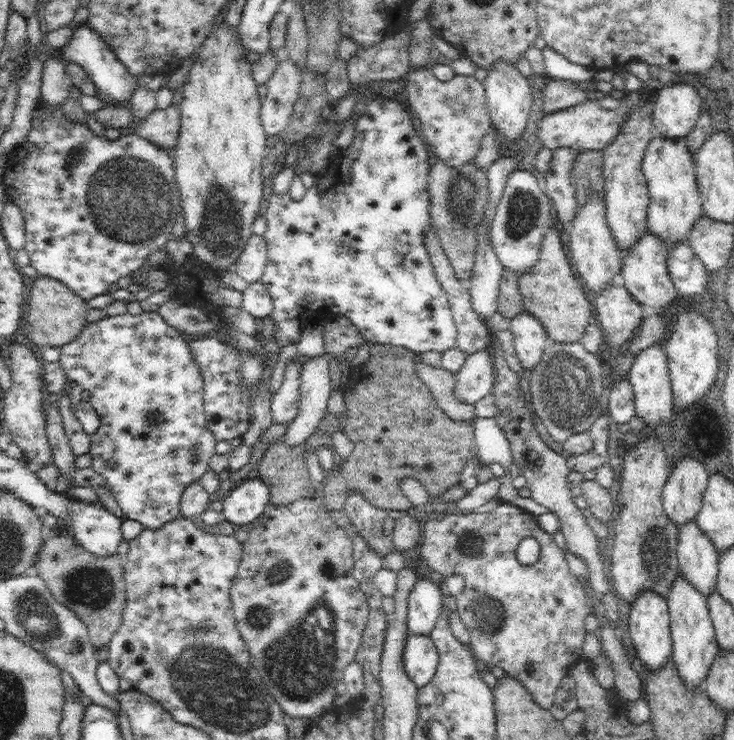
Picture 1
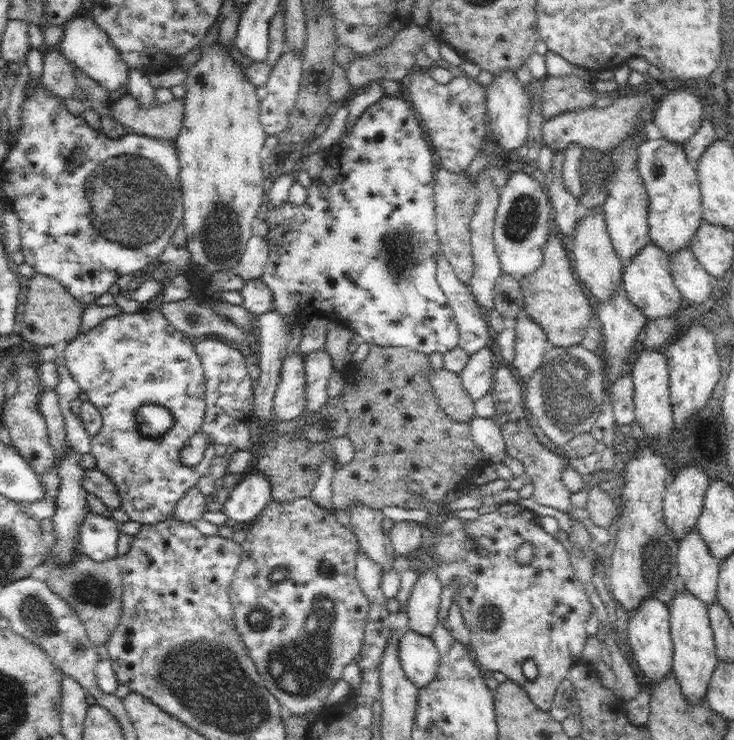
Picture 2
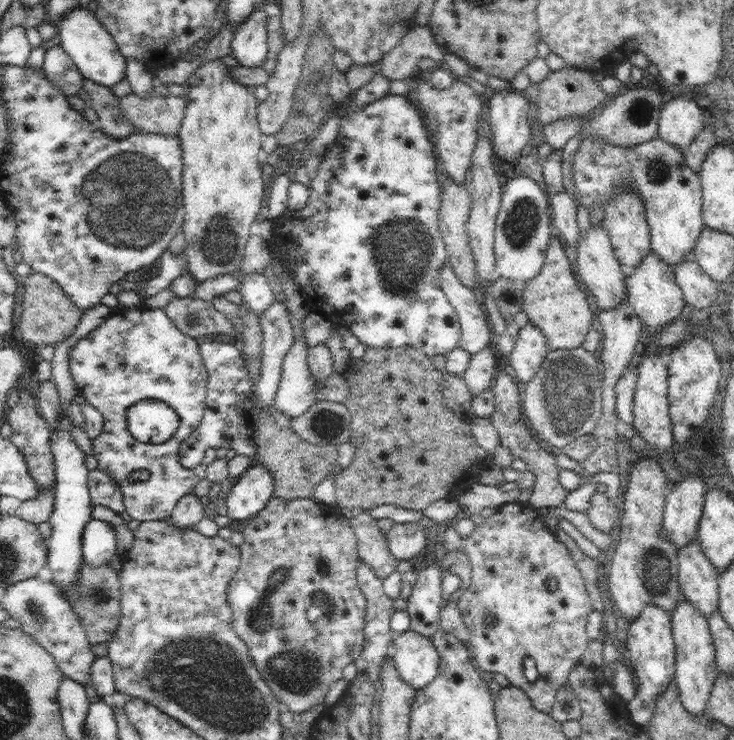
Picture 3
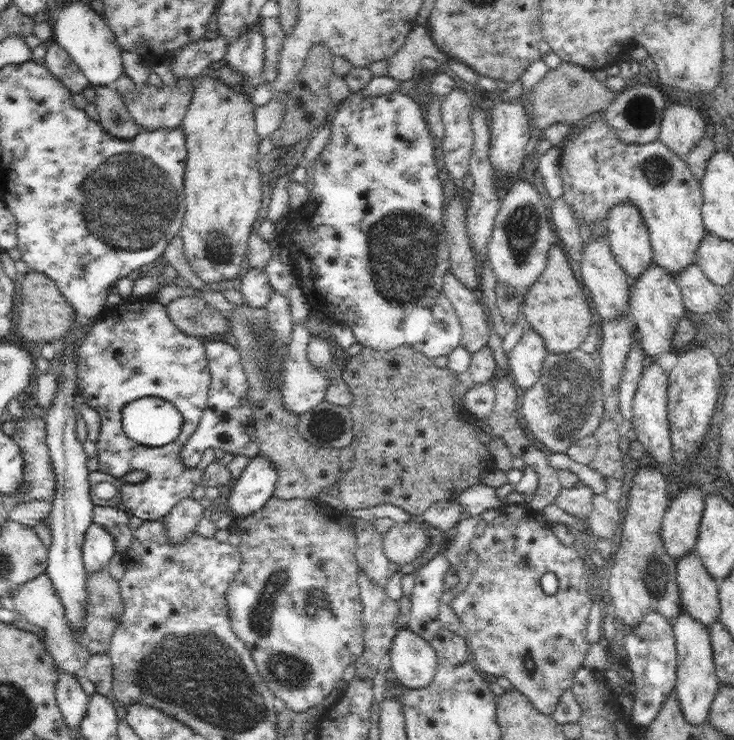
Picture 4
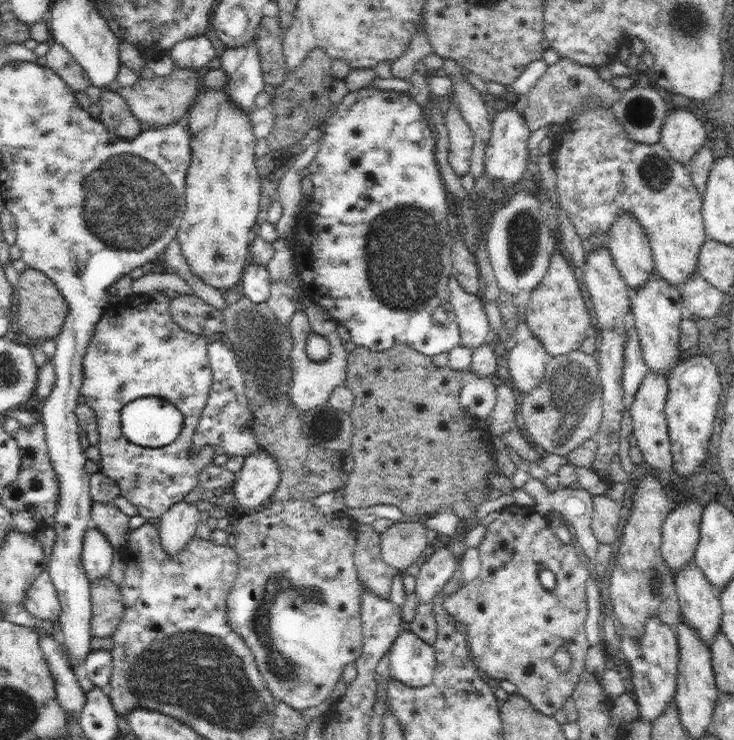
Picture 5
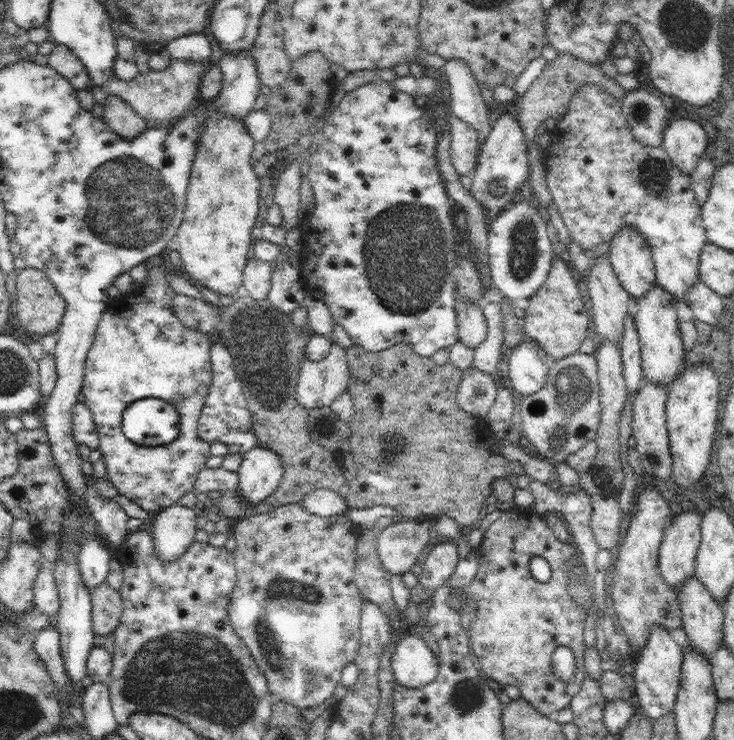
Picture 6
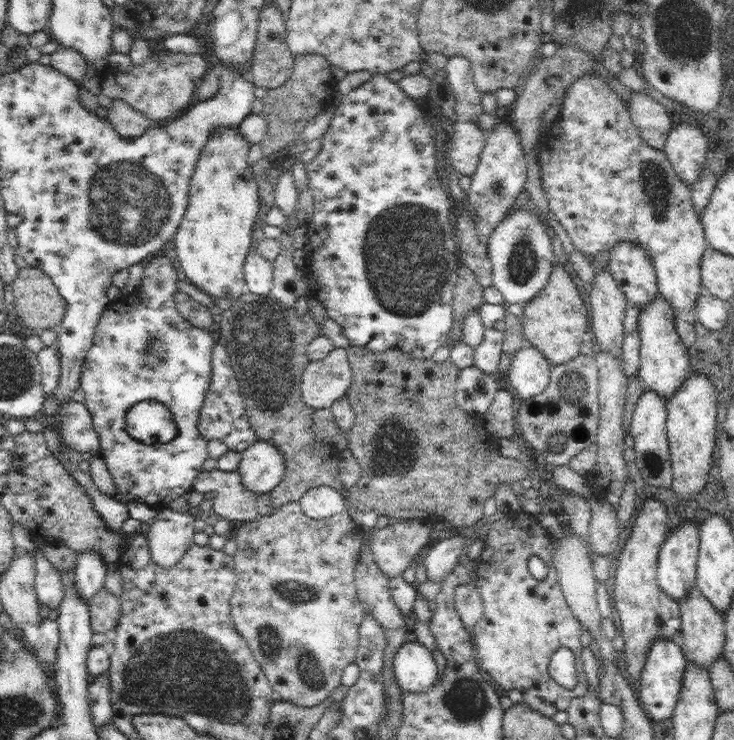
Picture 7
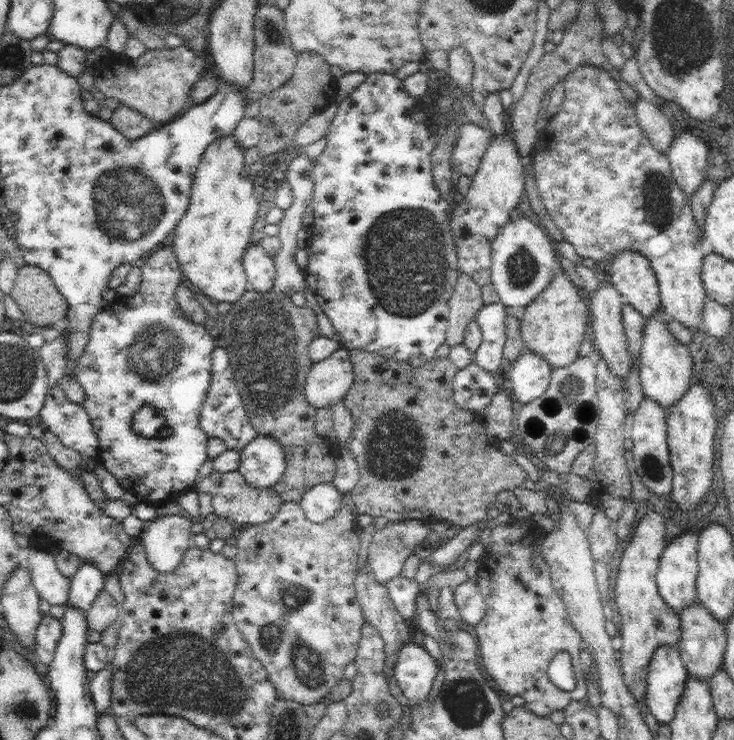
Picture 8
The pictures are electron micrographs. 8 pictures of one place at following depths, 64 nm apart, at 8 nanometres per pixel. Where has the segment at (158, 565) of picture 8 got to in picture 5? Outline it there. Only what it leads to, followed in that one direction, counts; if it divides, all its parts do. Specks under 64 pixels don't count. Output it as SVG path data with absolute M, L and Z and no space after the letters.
M181 500L173 508L169 508L159 520L161 546L165 548L165 554L173 556L179 554L179 550L187 548L189 540L195 536L199 524L199 510L191 502Z

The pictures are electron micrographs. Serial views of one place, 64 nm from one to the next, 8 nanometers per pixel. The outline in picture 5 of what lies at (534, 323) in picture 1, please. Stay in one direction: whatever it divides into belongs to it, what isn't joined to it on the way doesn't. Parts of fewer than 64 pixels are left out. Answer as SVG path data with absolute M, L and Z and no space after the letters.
M519 322L515 332L517 332L517 342L503 356L507 360L505 366L509 368L509 376L511 376L509 384L513 384L517 394L523 396L541 382L549 354L545 352L537 336L533 336L529 326Z

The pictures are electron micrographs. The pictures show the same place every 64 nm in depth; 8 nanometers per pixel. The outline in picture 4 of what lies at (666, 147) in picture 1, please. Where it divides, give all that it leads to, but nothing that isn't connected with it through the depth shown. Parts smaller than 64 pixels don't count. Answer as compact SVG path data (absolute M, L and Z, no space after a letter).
M603 118L591 120L587 126L589 128L581 130L573 142L567 140L565 148L561 148L563 196L575 218L585 220L591 226L593 220L605 220L615 204L623 200L633 202L647 226L653 262L673 276L679 274L693 264L705 236L701 220L701 182L687 168L687 162L659 140L649 144L623 144L615 138L615 130L605 126Z

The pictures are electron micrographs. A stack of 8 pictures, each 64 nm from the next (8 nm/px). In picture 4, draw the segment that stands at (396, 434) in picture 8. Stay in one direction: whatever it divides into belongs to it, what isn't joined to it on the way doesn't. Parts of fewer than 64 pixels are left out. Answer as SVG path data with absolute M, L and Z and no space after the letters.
M363 346L357 356L351 356L339 378L351 390L351 418L353 418L353 462L335 482L335 496L341 508L371 508L377 504L395 504L409 512L413 518L421 514L437 500L447 500L453 492L461 492L481 482L483 468L489 466L489 448L479 442L475 432L475 418L455 408L451 388L457 380L469 382L469 372L453 374L449 368L435 368L435 360L425 358L411 346L393 348L389 352L377 352Z

